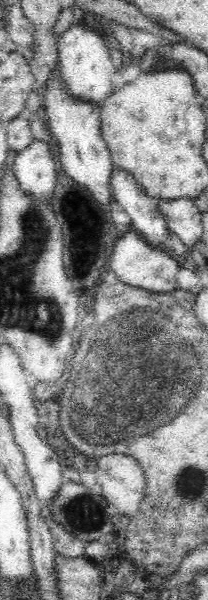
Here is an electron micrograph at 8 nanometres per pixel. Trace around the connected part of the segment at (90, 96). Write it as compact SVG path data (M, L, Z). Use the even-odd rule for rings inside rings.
M79 19L59 36L57 76L65 88L65 94L74 101L100 106L115 89L111 78L117 69L112 65L110 53L108 53L110 49L104 45L103 37L100 32L88 29L87 25Z

